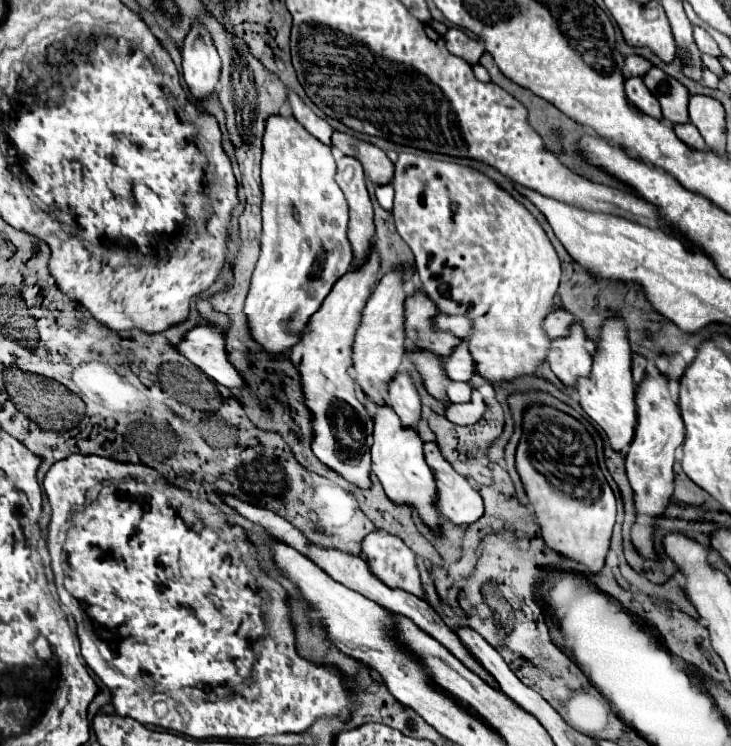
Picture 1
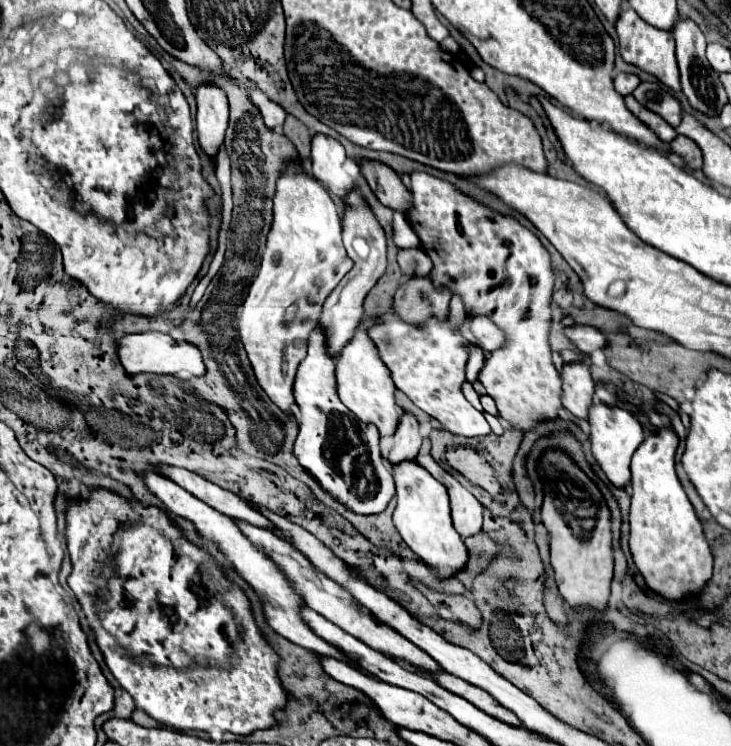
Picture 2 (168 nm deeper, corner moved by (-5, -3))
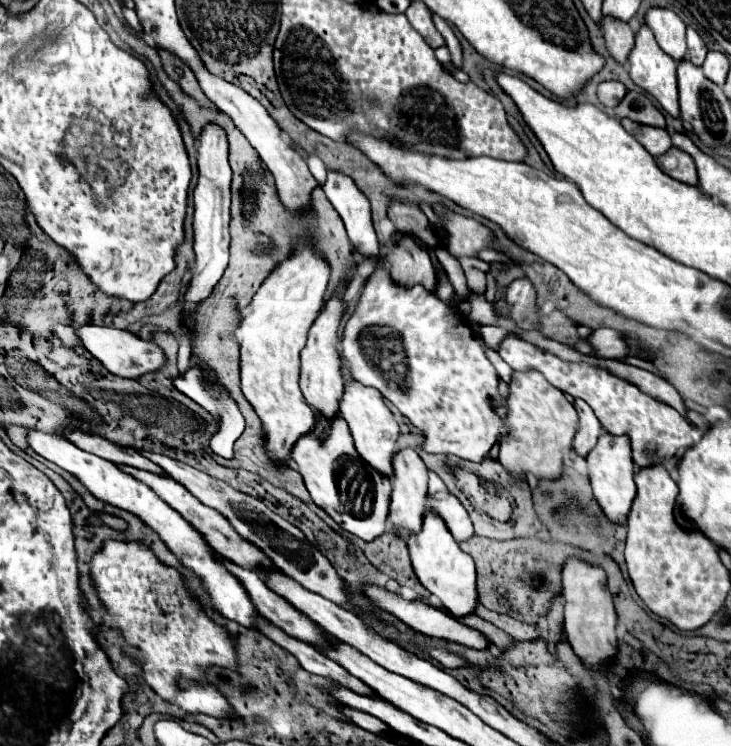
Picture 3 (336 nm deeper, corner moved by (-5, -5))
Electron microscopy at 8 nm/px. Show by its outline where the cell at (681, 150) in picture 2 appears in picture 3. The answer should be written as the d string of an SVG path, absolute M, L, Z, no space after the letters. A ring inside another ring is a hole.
M669 148L663 156L657 156L657 166L661 168L663 166L663 172L679 182L685 182L689 186L697 186L697 170L695 170L695 164L693 160L689 160L689 156L677 148ZM667 158L673 158L675 160L675 166L673 168L665 168L665 160Z

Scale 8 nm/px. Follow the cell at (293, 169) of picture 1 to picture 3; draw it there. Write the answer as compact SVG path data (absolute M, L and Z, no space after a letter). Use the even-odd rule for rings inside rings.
M299 248L291 254L289 260L281 262L277 270L261 284L257 294L253 296L253 302L249 306L249 312L245 314L241 326L237 328L237 342L241 352L241 392L247 398L247 402L255 408L257 416L261 418L263 428L263 440L265 440L265 452L269 460L275 466L287 466L289 454L295 442L309 434L315 428L315 412L305 404L305 398L299 390L299 352L305 346L307 332L317 318L317 314L323 308L323 294L329 282L329 264L317 256L309 248Z

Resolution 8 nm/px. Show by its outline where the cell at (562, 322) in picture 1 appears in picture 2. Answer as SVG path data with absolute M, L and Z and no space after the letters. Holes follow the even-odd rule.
M575 324L575 326L567 326L563 330L563 334L573 342L573 346L583 352L583 354L589 354L597 348L603 348L605 346L605 336L593 328L593 326L583 326L583 324Z

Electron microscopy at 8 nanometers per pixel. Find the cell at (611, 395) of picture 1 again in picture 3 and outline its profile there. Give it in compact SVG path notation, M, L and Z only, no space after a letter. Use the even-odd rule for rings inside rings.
M601 434L601 440L593 448L593 452L589 452L589 456L587 456L587 468L591 474L593 496L595 496L597 504L601 506L603 514L613 524L621 524L627 518L633 498L635 498L635 480L633 480L633 462L631 462L631 452L629 452L629 440L625 440L625 436L617 438L617 436Z

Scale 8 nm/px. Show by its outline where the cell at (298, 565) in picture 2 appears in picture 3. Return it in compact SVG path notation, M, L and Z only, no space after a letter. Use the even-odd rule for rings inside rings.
M117 464L117 468L133 478L137 478L139 482L143 482L145 486L149 486L163 502L167 502L175 512L179 512L201 536L203 540L217 552L221 554L223 558L231 560L233 564L241 566L241 568L249 568L253 572L257 572L253 568L253 564L257 564L257 560L263 560L263 564L269 564L269 568L273 568L271 560L263 556L263 552L259 548L253 548L253 544L249 544L247 540L241 540L241 536L237 536L237 532L233 532L233 528L229 528L229 522L219 514L219 512L213 512L213 508L205 508L201 502L197 502L197 498L189 496L189 492L185 492L185 488L181 488L181 484L177 484L175 480L169 480L167 476L161 476L161 474L153 474L153 472L145 472L141 468L135 468L135 466L127 466L127 464Z

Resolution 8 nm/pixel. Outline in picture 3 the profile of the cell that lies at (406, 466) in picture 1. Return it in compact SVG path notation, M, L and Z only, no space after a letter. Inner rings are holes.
M427 512L421 532L417 536L409 536L407 546L409 546L411 562L413 562L419 582L443 602L443 608L447 612L451 612L451 616L455 616L455 618L475 614L475 608L479 602L477 600L477 582L475 582L475 564L469 554L461 552L459 544L453 540L453 536L445 528L445 524L441 524L441 520L437 516Z

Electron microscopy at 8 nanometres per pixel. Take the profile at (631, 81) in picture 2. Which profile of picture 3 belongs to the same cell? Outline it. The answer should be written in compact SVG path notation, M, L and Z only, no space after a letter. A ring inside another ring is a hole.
M601 82L597 86L597 100L605 106L605 108L615 108L621 98L627 94L627 88L621 84L621 82Z

